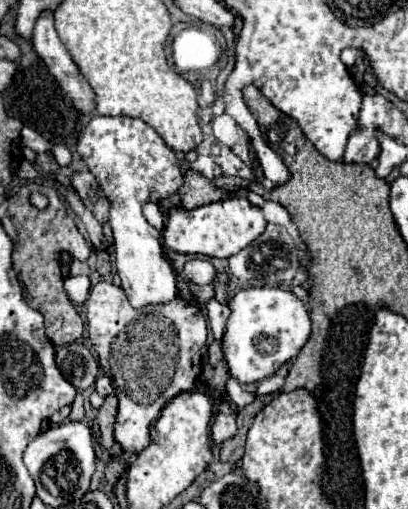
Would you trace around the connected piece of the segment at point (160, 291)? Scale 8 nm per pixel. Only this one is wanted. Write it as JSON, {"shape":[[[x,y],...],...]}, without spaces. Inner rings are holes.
{"shape":[[[94,115],[78,141],[78,153],[110,199],[116,267],[130,305],[146,307],[172,303],[176,297],[176,275],[166,261],[162,233],[144,219],[142,203],[158,203],[182,185],[180,163],[174,151],[142,119]]]}

